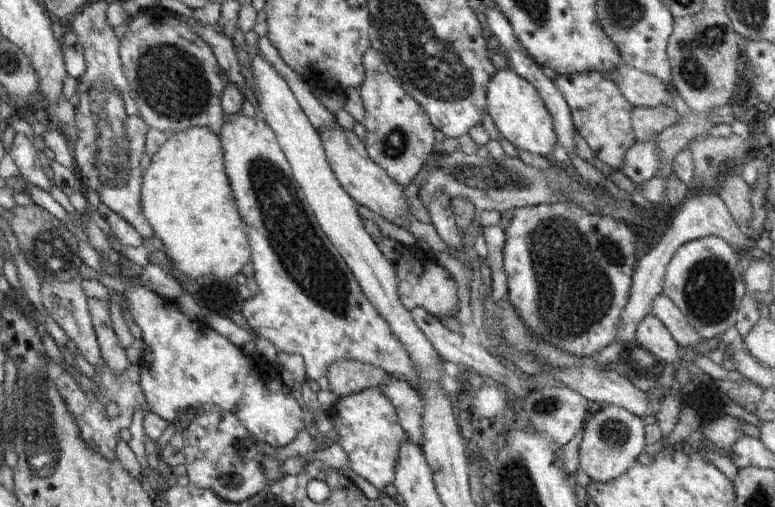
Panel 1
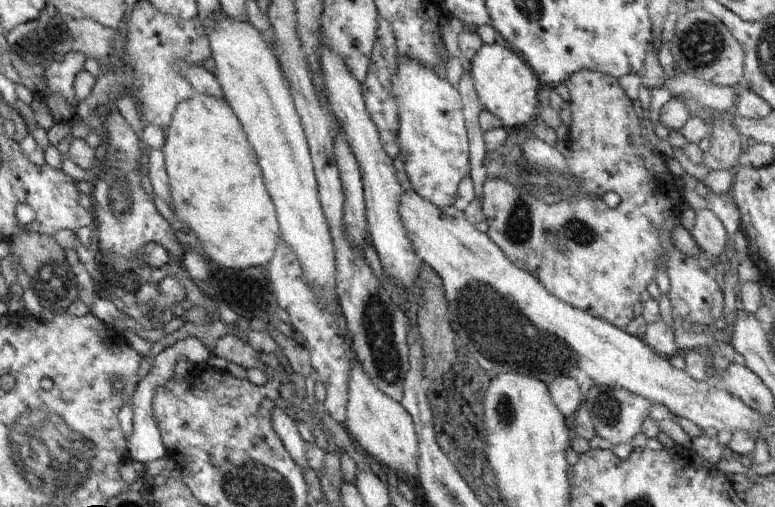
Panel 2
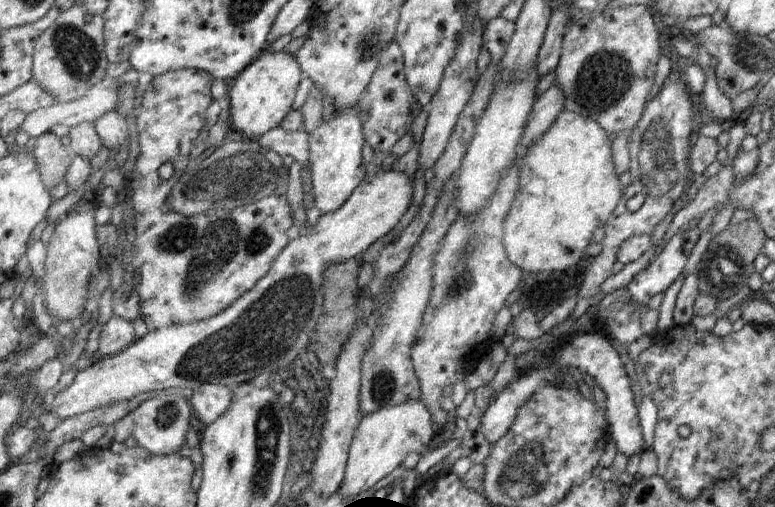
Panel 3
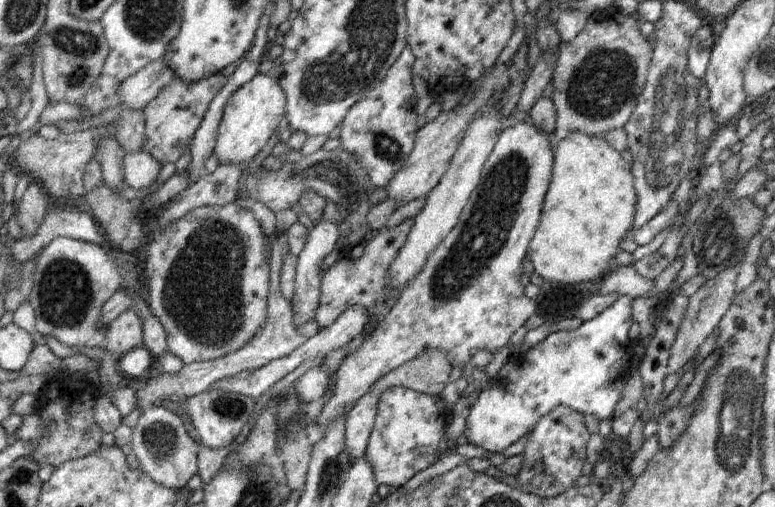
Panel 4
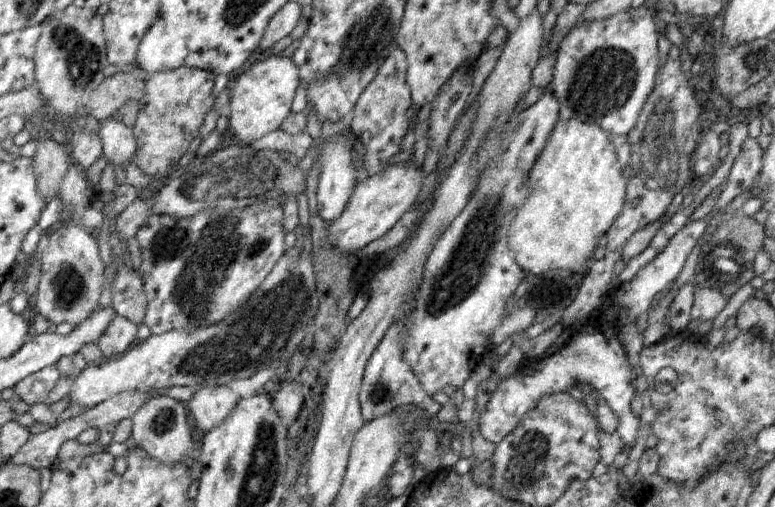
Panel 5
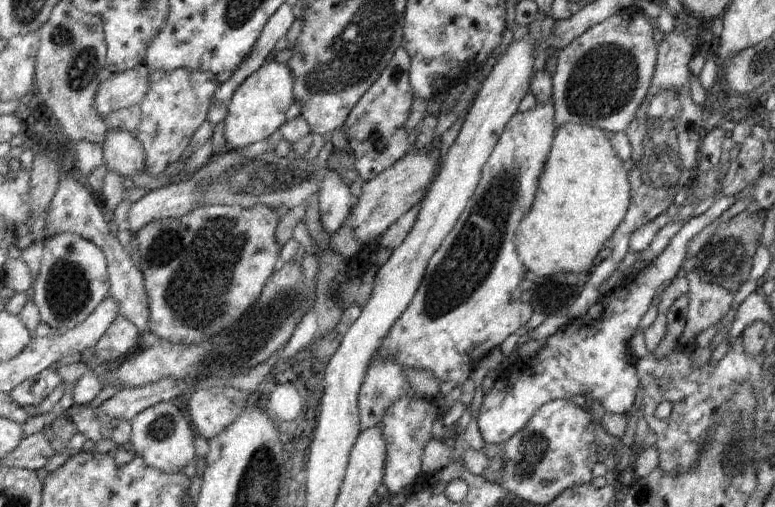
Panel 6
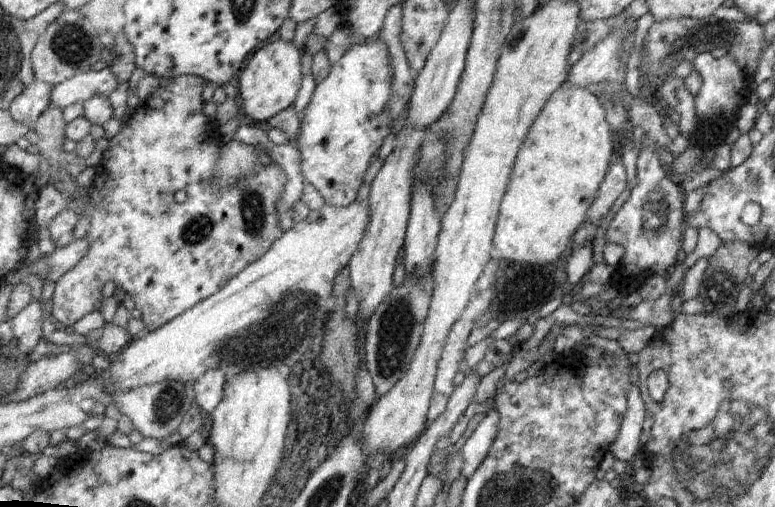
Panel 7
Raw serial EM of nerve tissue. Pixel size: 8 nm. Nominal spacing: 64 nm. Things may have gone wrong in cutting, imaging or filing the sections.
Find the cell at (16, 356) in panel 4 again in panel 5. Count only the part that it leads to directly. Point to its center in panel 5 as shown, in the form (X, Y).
(2, 334)

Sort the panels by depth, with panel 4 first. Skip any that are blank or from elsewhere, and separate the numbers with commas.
4, 1, 6, 5, 3, 2, 7

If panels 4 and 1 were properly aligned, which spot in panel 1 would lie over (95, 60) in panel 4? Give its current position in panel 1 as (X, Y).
(679, 60)

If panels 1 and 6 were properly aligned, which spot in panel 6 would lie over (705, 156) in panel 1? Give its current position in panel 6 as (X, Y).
(69, 156)

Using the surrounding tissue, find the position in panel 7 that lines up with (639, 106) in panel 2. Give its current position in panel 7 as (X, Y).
(135, 106)

